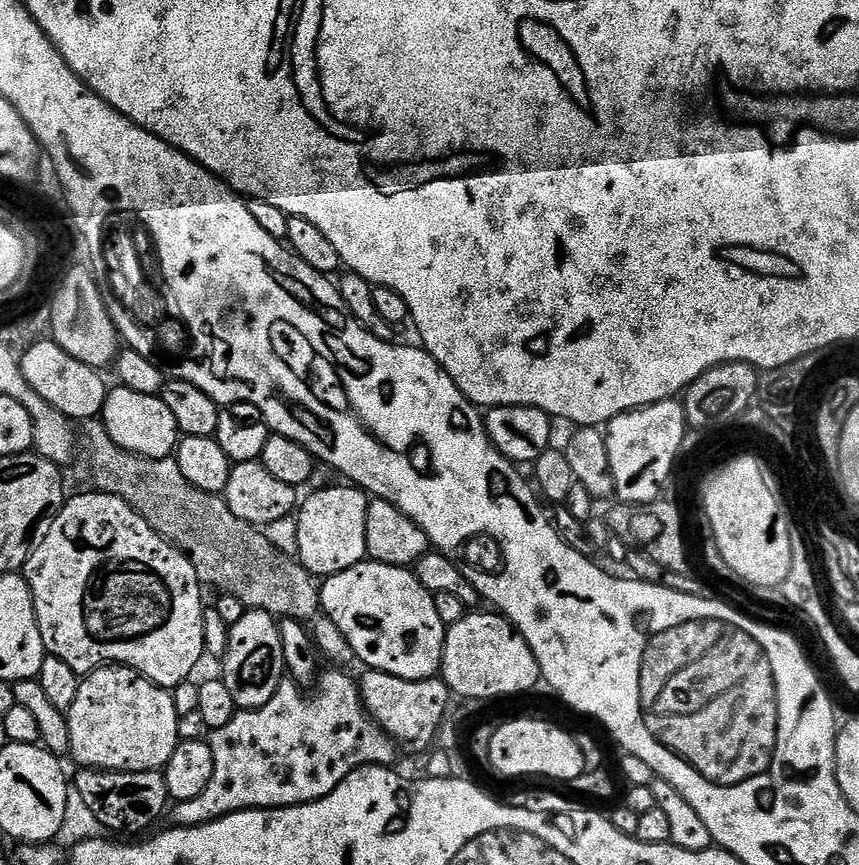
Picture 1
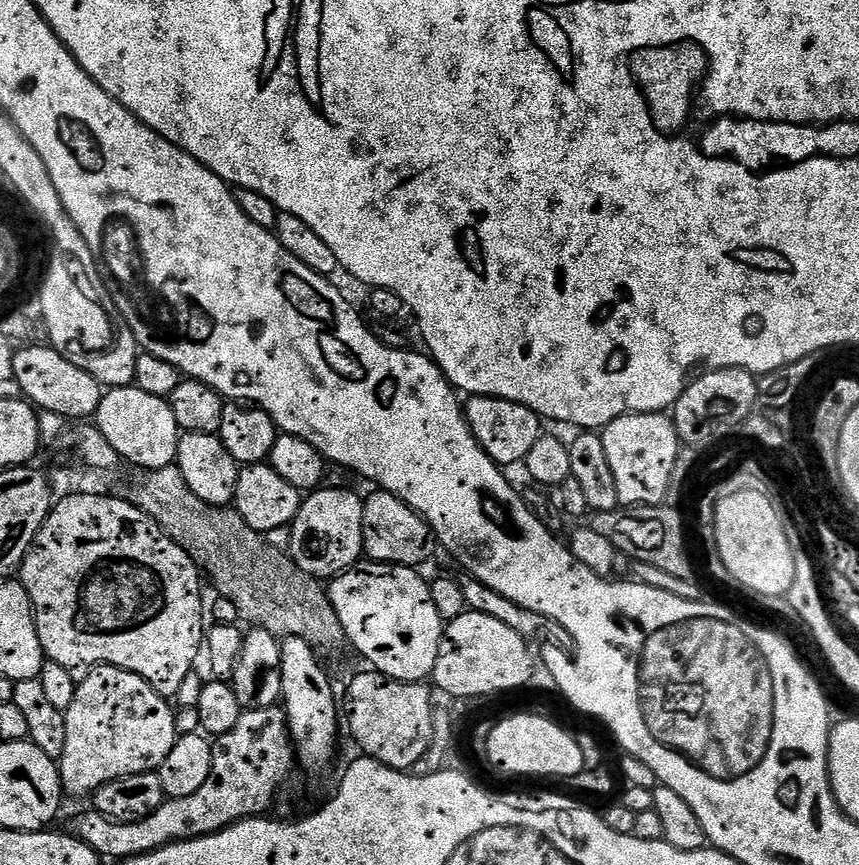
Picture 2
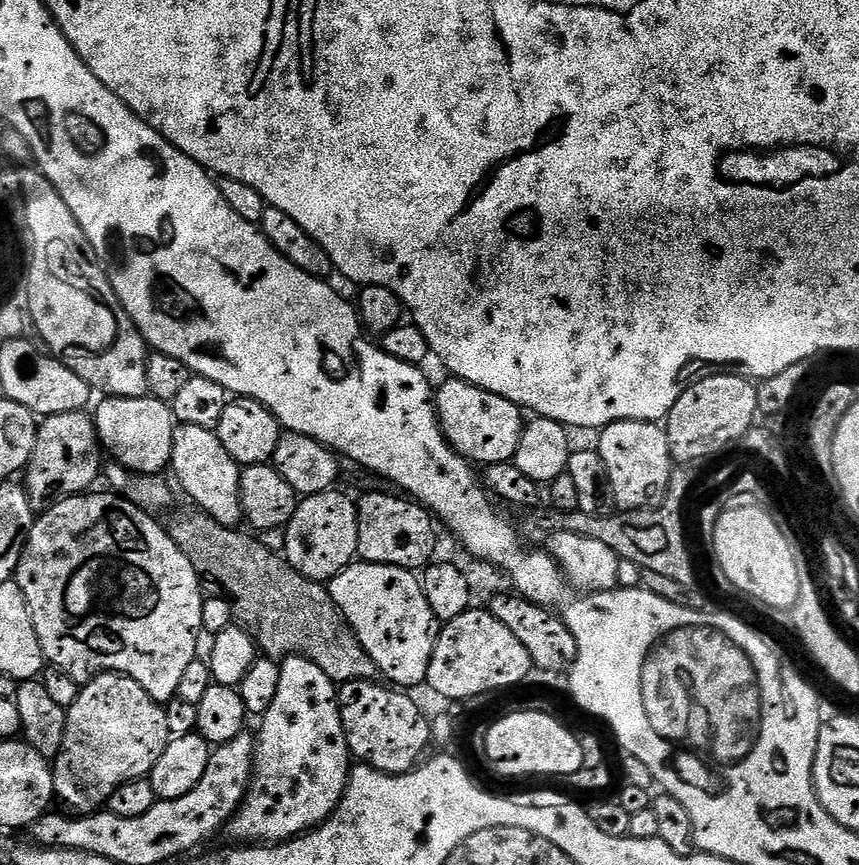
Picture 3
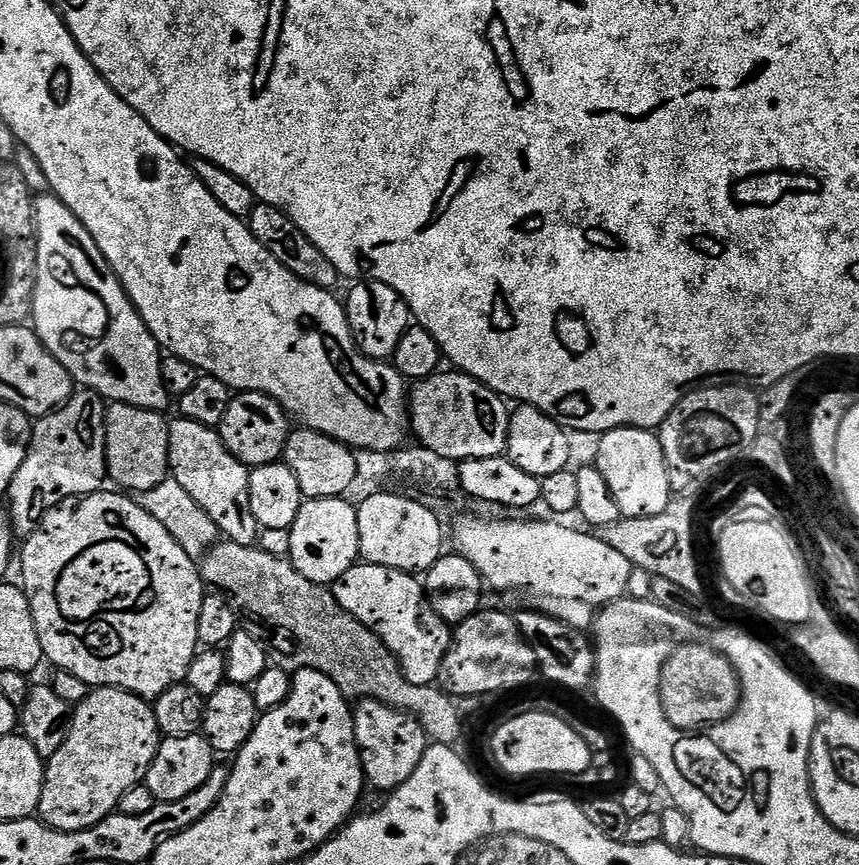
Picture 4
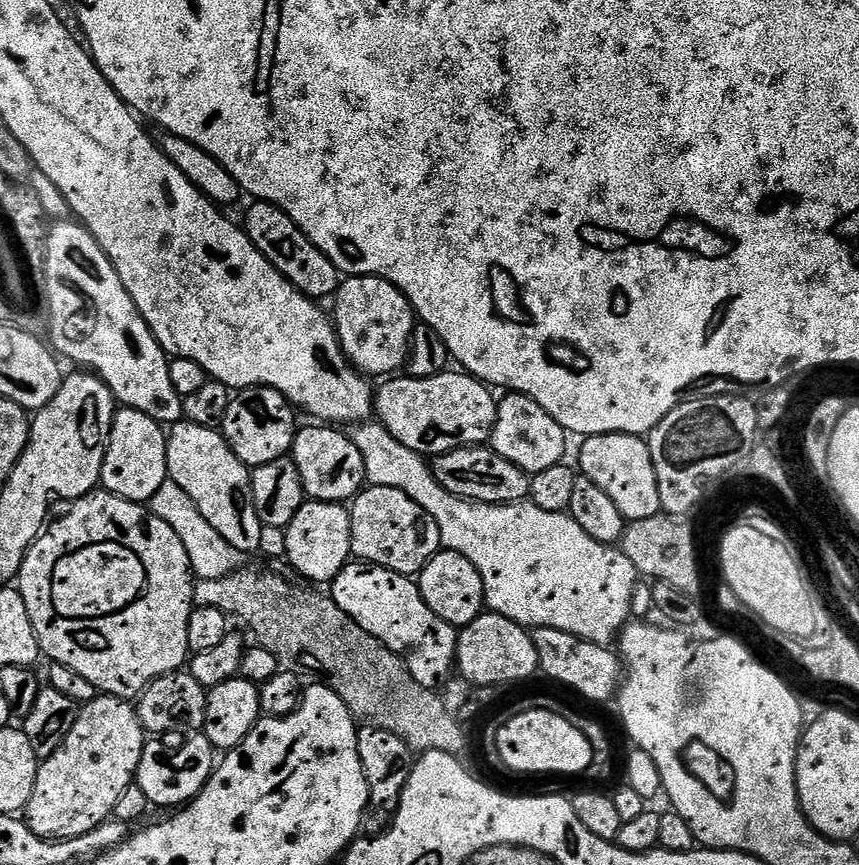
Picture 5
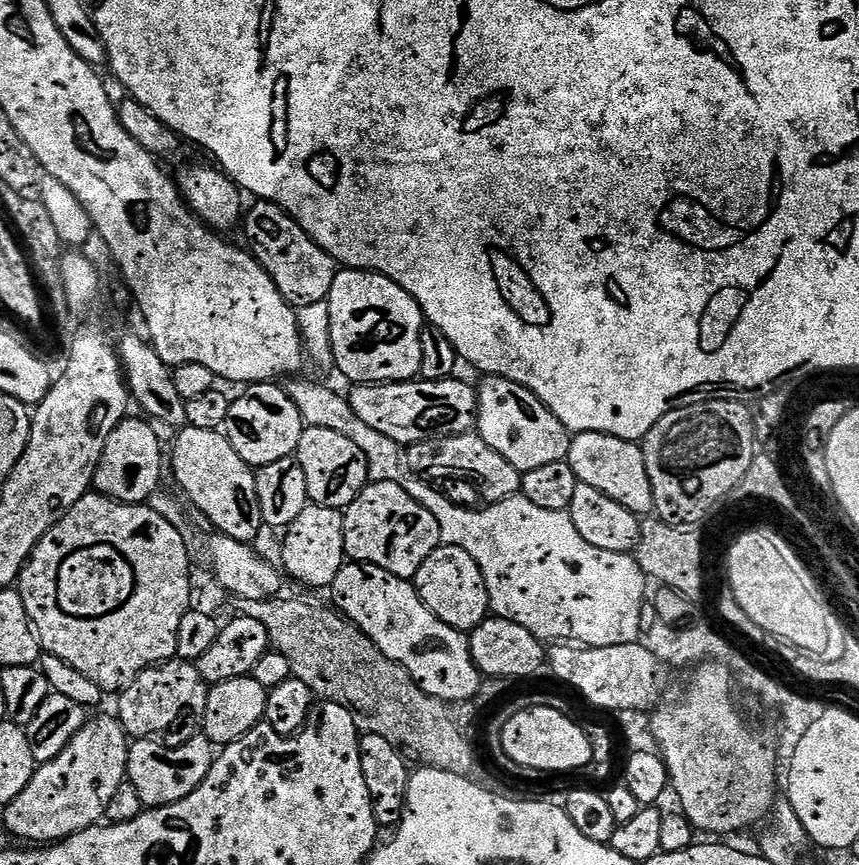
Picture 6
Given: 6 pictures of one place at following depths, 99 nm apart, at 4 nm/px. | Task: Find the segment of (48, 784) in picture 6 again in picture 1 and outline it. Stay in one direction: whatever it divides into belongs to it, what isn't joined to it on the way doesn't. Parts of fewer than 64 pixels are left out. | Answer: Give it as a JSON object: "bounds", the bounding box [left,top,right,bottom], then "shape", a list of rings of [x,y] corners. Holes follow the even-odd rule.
{"bounds":[66,666,182,772],"shape":[[[101,666],[96,671],[87,673],[80,681],[78,698],[74,698],[74,706],[70,706],[70,710],[66,715],[70,726],[70,746],[72,747],[70,756],[71,759],[77,760],[77,765],[80,768],[103,768],[106,772],[155,772],[163,770],[170,762],[170,758],[174,758],[174,750],[182,742],[178,734],[180,715],[174,706],[174,698],[171,691],[166,688],[160,688],[153,680],[147,680],[145,676],[141,676],[140,673],[135,672],[132,668]]]}

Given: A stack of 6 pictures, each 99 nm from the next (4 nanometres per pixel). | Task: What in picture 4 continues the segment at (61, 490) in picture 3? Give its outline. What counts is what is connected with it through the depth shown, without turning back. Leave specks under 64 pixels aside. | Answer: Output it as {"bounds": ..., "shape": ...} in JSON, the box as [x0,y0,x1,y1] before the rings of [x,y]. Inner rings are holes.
{"bounds":[6,390,108,537],"shape":[[[80,390],[49,416],[35,421],[28,453],[22,466],[18,466],[18,474],[14,474],[6,497],[6,515],[17,537],[31,536],[53,508],[73,498],[91,496],[105,487],[108,471],[108,459],[104,453],[105,415],[105,401],[94,392]]]}

